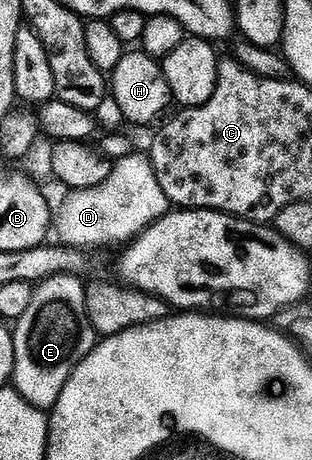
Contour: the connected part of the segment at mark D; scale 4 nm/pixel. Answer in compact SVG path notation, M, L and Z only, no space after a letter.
M142 153L125 156L114 162L111 173L103 183L92 188L70 190L53 215L53 231L62 244L79 248L90 248L89 245L109 245L111 243L127 243L143 233L154 221L159 221L167 212L171 204L161 183L157 180L155 168L151 165L150 158Z

